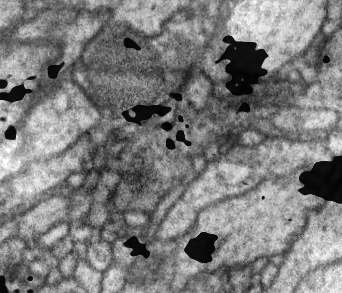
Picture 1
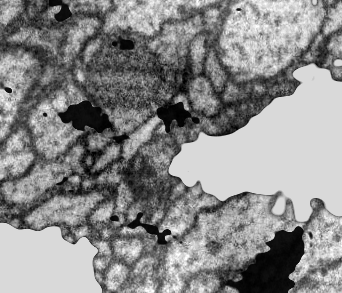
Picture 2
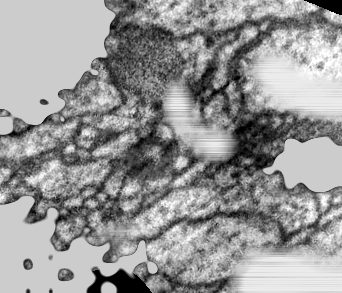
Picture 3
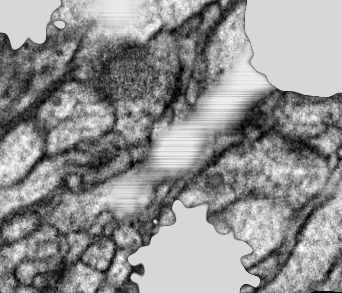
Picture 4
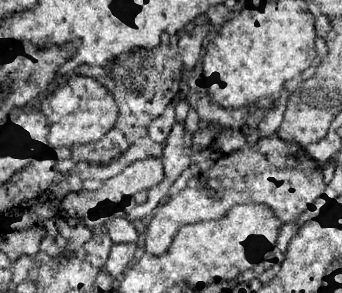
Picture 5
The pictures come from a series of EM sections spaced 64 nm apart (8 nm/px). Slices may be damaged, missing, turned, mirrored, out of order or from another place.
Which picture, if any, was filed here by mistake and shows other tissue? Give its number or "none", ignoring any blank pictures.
none

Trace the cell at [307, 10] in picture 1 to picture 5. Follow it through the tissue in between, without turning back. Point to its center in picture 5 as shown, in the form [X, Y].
[263, 47]

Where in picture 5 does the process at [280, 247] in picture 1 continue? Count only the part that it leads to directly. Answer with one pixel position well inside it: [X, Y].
[212, 252]

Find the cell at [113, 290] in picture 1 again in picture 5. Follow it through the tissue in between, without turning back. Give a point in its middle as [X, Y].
[122, 254]

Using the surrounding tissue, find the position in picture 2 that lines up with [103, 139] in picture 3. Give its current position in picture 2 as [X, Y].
[104, 159]

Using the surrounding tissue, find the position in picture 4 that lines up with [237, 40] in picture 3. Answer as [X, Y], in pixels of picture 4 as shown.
[202, 25]

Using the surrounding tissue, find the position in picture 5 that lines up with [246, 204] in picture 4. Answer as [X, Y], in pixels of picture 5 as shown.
[243, 207]

